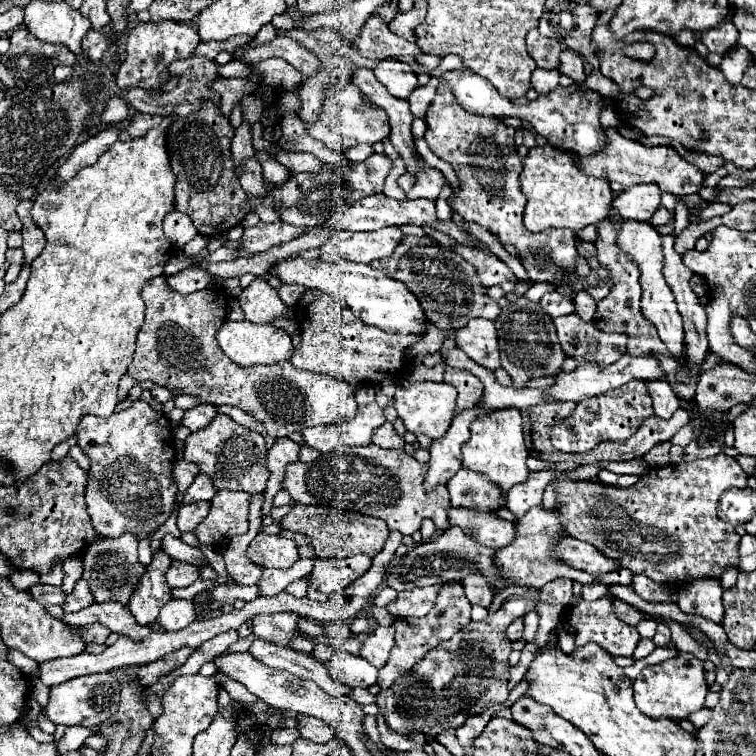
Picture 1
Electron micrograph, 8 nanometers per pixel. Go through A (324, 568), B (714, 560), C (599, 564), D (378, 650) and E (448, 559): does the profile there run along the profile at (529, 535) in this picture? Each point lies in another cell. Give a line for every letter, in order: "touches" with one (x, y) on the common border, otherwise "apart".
A: apart
B: touches (562, 523)
C: touches (567, 563)
D: apart
E: touches (495, 564)

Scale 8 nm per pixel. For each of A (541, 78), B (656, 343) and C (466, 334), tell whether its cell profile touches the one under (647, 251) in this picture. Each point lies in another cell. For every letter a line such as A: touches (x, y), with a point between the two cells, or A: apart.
A: apart
B: touches (641, 292)
C: apart

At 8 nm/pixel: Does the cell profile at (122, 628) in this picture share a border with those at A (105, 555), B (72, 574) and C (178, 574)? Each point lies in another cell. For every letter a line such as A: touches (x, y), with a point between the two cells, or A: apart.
A: touches (111, 600)
B: apart
C: apart

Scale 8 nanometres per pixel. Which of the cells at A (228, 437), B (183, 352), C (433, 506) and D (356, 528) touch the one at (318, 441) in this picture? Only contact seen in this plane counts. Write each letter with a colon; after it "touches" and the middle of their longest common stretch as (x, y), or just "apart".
A: apart
B: touches (332, 423)
C: touches (346, 446)
D: apart

